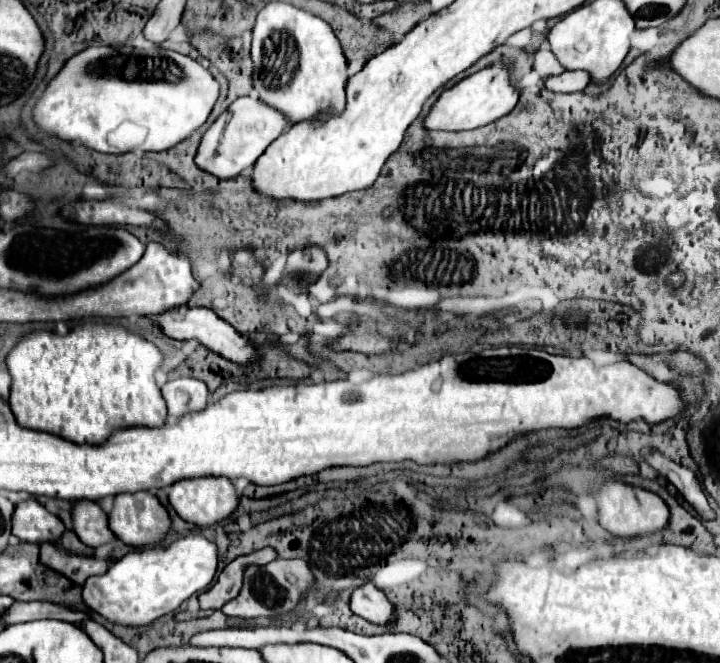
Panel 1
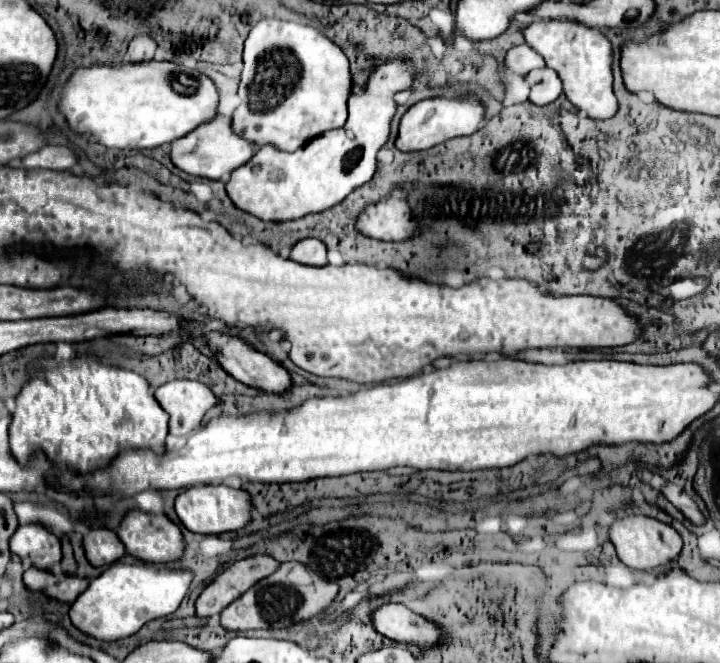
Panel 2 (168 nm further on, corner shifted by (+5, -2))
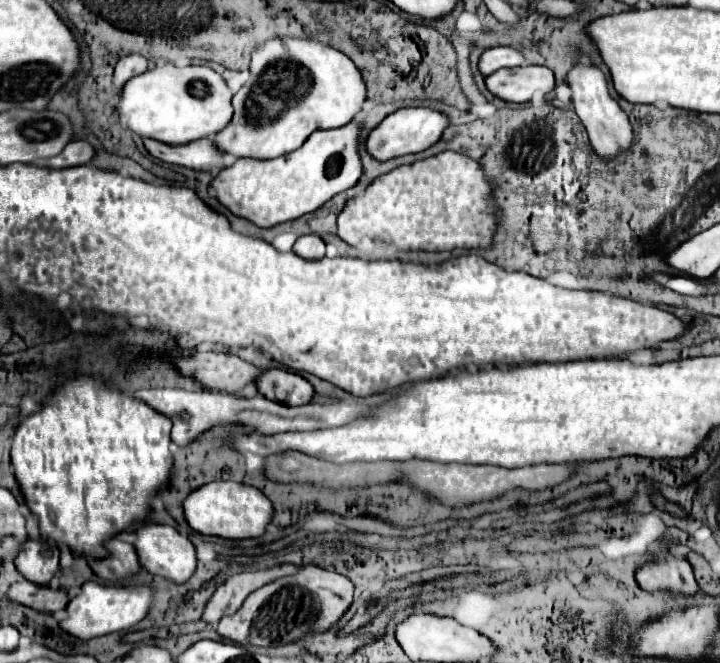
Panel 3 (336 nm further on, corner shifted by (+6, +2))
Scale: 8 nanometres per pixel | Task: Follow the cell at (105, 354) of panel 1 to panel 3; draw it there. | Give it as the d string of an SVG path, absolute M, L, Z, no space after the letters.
M77 378L51 396L41 412L31 414L15 430L11 464L25 504L39 520L39 534L57 546L67 546L73 554L101 560L109 552L105 542L125 532L135 522L147 518L151 498L171 480L173 456L169 452L171 420L145 402L111 390L97 378Z

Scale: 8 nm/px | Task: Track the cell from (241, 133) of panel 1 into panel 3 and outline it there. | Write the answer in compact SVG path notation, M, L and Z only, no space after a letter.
M145 138L143 144L145 144L145 150L153 158L159 158L169 164L193 168L193 170L209 170L211 164L223 162L223 152L217 152L217 148L213 148L213 142L207 138L189 142L183 146L171 146L171 144L163 144L159 140Z

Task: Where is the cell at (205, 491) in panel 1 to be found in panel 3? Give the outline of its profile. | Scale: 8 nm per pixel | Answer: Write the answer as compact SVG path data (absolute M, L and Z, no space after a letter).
M209 482L189 494L183 504L185 518L195 532L207 536L219 536L227 540L247 540L265 534L267 524L273 518L271 500L257 488L239 482Z

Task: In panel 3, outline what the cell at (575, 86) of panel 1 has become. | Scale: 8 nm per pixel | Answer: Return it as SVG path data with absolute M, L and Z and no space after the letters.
M545 66L501 68L485 76L485 86L505 102L529 102L533 94L549 94L555 88L555 76Z

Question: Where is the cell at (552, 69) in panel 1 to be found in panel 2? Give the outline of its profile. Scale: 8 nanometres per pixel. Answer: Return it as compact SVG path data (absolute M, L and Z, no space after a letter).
M522 44L522 46L514 46L508 54L506 54L506 66L520 74L526 76L528 72L536 70L536 68L544 68L544 60L538 52L534 52L530 46Z

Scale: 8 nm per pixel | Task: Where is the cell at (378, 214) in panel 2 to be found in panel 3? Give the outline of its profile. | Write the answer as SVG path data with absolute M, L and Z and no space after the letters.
M443 150L427 160L377 176L363 194L347 200L337 218L337 236L349 246L371 238L393 244L399 250L441 252L455 248L489 248L499 228L493 202L497 184L489 182L479 162L465 154Z

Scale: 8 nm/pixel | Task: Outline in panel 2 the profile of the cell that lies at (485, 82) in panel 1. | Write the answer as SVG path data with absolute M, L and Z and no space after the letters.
M444 96L442 98L428 98L428 100L422 100L422 102L414 104L402 116L396 146L402 152L426 150L426 148L432 148L434 144L440 144L440 142L448 140L448 138L474 134L484 124L484 118L486 118L486 108L484 108L484 104L480 102L478 96L468 96L468 98L444 98Z

